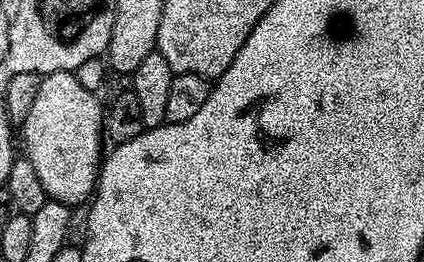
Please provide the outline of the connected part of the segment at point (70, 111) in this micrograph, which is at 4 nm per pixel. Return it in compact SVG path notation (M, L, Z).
M71 70L66 72L54 72L41 77L38 96L34 96L34 105L30 107L30 116L22 123L24 130L23 153L34 164L38 172L38 180L42 180L42 188L47 192L49 199L61 202L70 208L76 208L79 202L87 203L91 199L98 175L102 165L102 150L100 154L100 138L105 137L104 113L105 107L95 93L82 84L78 84L75 73Z

